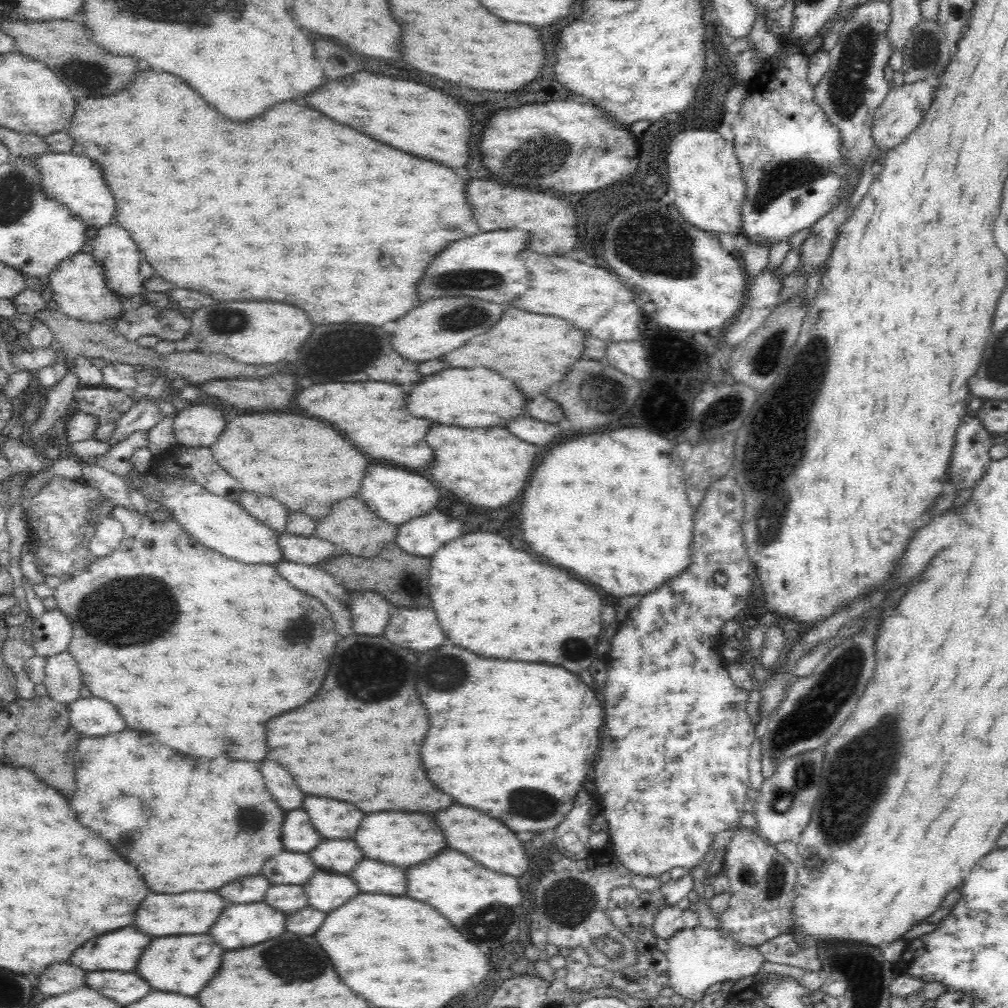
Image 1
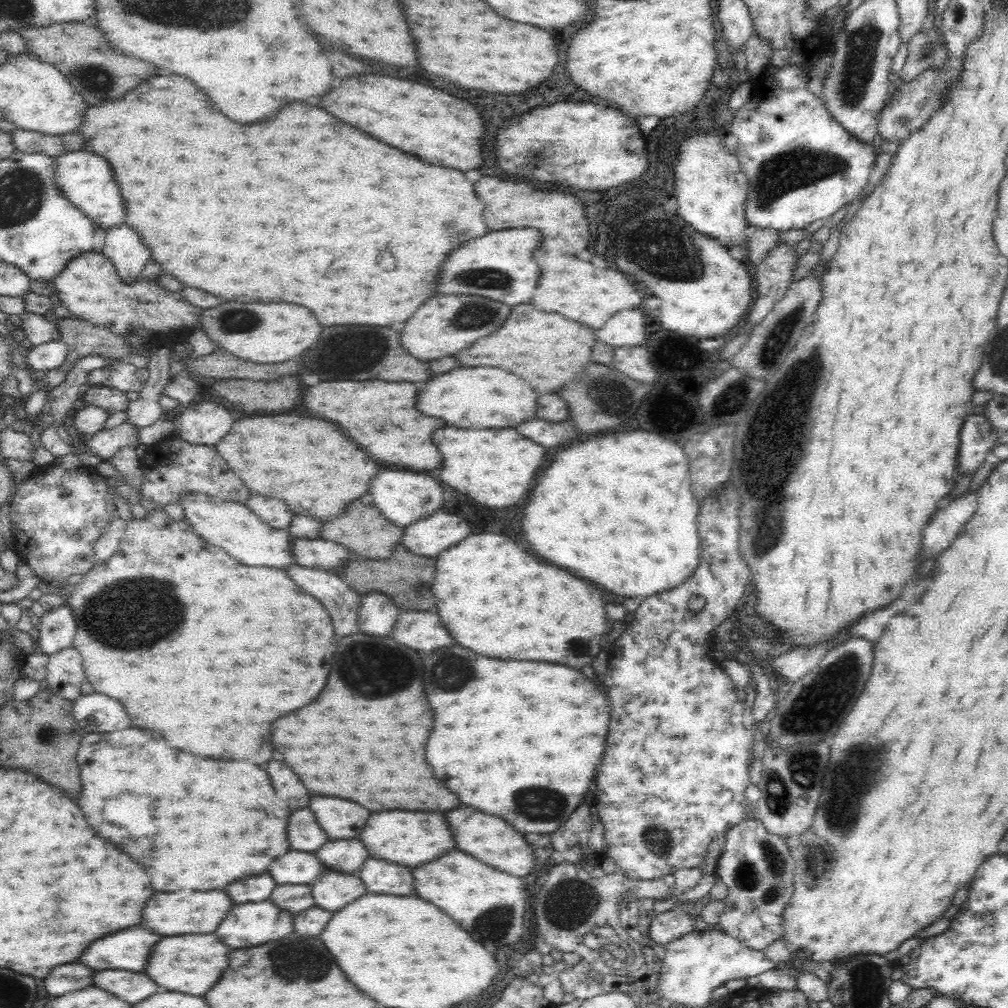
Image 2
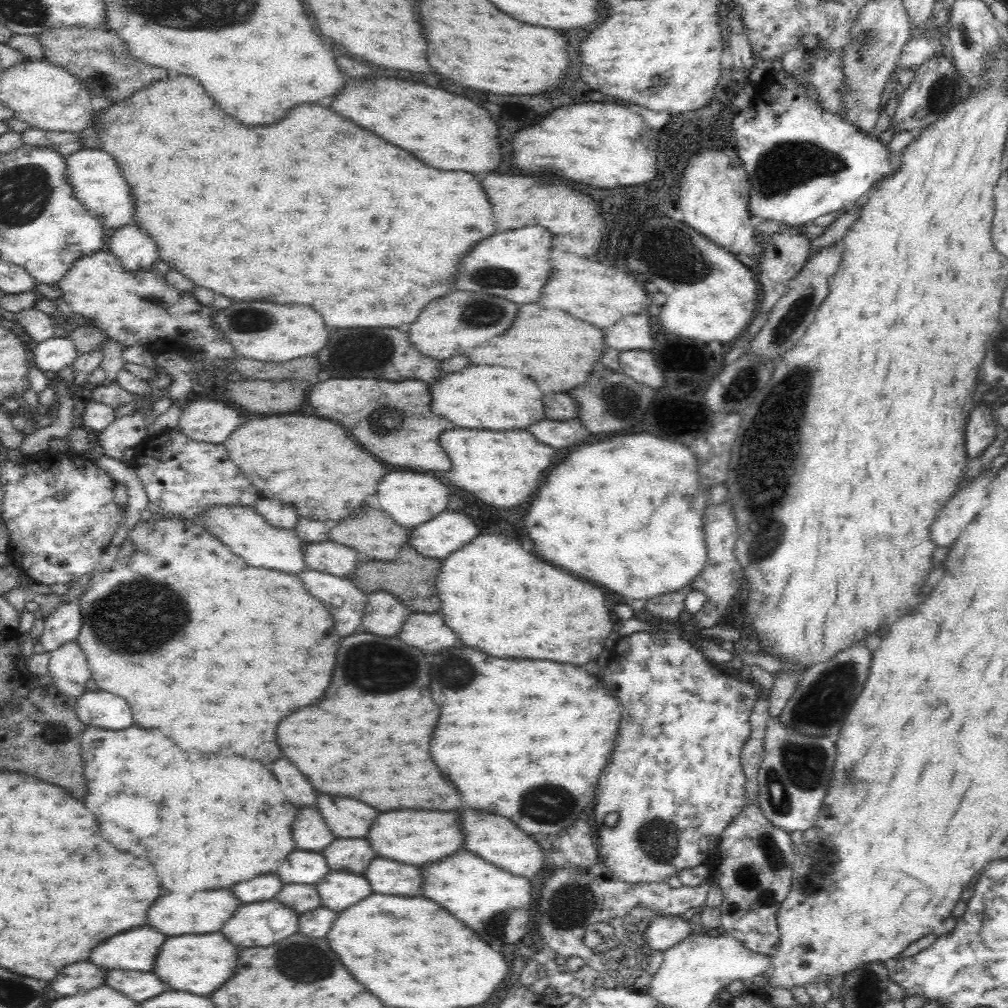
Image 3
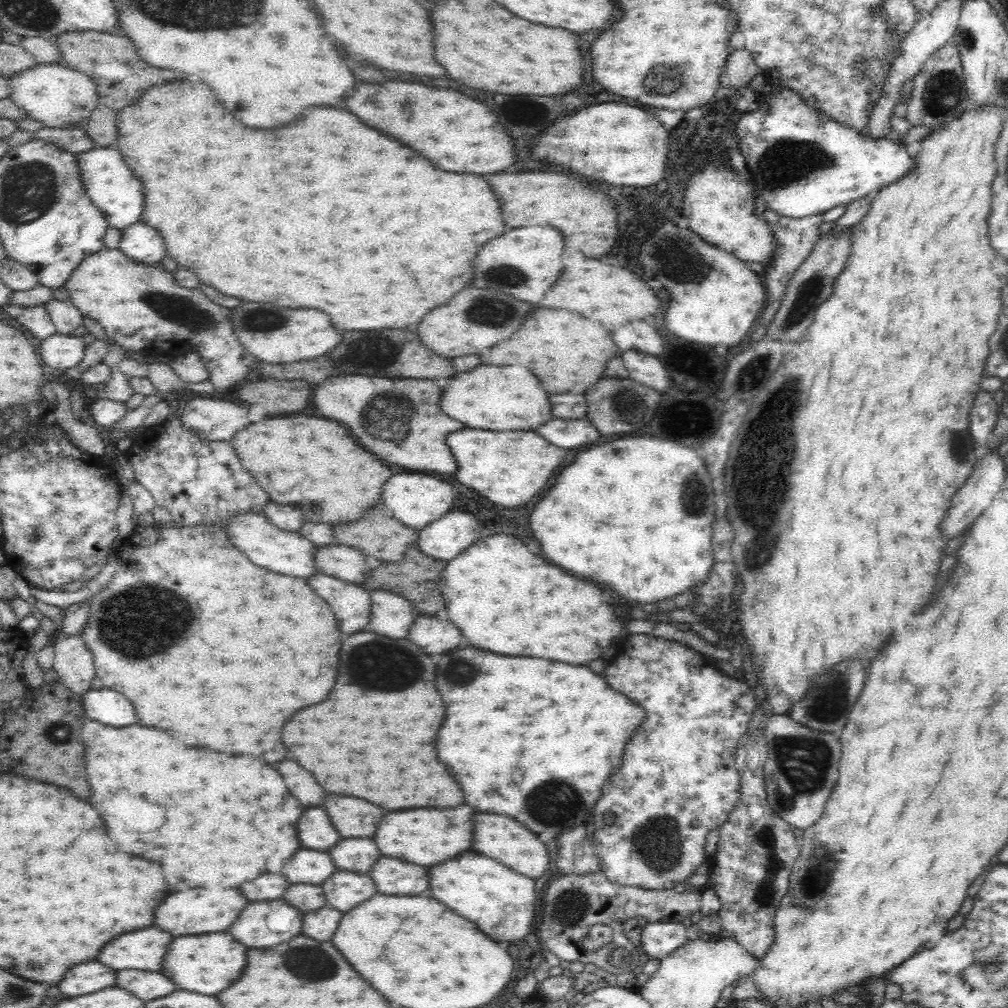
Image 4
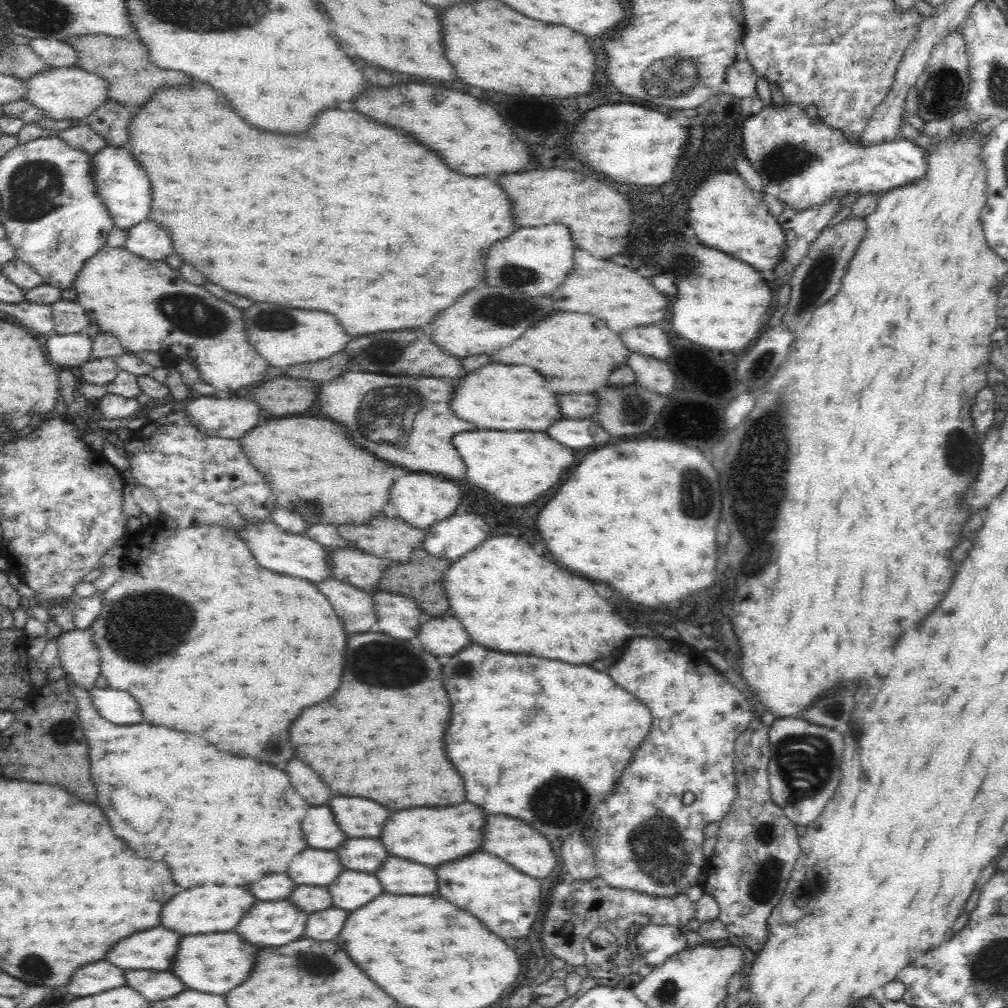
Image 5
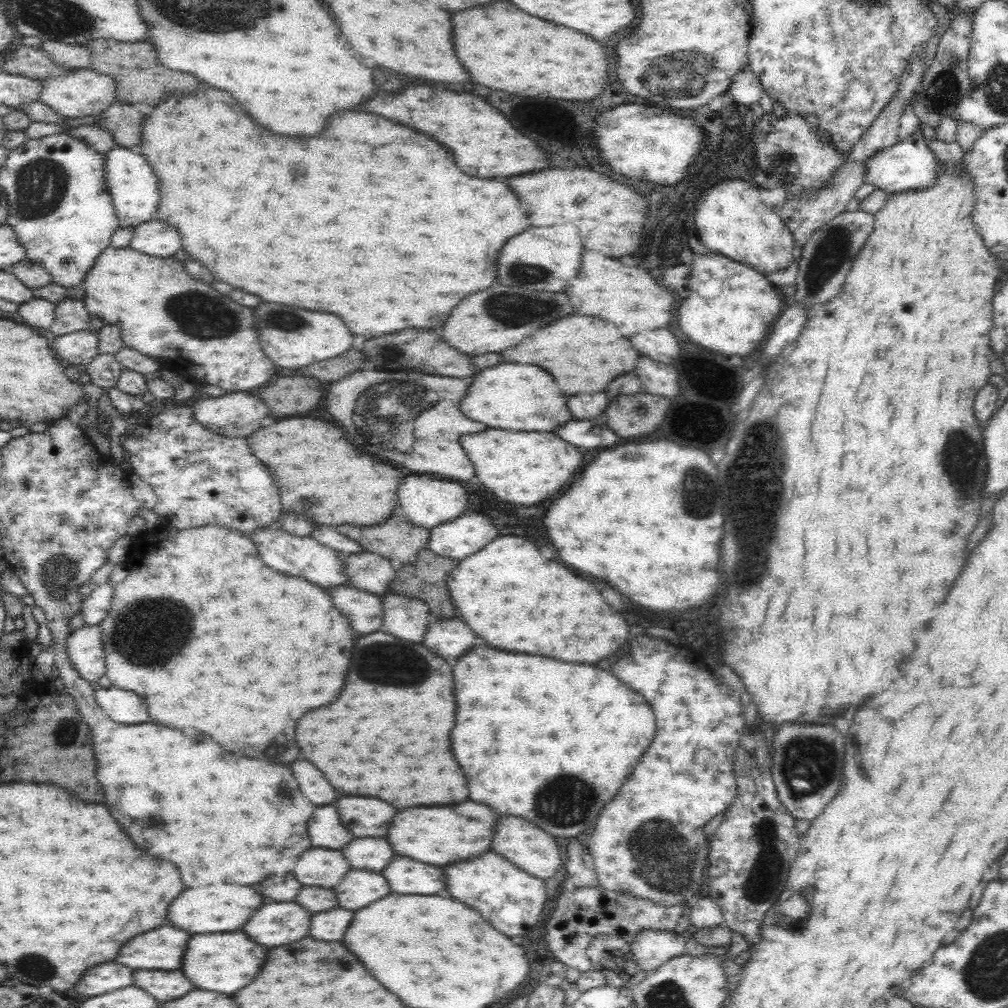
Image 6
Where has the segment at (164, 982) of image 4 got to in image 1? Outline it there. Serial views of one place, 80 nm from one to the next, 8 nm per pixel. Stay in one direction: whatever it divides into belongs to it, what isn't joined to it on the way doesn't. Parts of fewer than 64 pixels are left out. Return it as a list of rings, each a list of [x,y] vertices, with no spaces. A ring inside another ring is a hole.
[[[86,972],[86,984],[120,1006],[138,1002],[150,992],[150,986],[134,972]]]

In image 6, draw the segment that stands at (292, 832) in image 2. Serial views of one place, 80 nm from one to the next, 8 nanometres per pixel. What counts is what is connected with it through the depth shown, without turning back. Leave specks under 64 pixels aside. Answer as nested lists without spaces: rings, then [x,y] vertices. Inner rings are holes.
[[[318,806],[314,810],[312,818],[308,820],[308,836],[312,847],[328,850],[340,850],[353,839],[340,824],[334,806]]]

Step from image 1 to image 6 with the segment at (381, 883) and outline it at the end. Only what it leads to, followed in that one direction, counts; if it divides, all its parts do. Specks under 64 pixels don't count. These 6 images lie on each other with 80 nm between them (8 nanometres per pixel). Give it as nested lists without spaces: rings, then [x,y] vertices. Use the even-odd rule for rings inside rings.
[[[394,856],[387,864],[381,872],[394,894],[430,896],[444,888],[442,870],[438,866],[428,866],[402,856]]]

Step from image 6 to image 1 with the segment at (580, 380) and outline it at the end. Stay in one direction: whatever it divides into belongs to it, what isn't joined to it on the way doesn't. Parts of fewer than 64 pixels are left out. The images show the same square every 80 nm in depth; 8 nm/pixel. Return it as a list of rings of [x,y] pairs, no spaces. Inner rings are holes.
[[[508,308],[498,324],[494,324],[488,332],[470,338],[470,342],[458,346],[458,350],[444,354],[442,360],[452,368],[484,366],[494,372],[512,372],[502,376],[510,378],[526,398],[532,398],[536,394],[544,394],[552,382],[564,378],[568,366],[576,362],[584,352],[582,338],[584,332],[572,328],[568,322],[562,322],[562,318],[550,318],[518,308]]]

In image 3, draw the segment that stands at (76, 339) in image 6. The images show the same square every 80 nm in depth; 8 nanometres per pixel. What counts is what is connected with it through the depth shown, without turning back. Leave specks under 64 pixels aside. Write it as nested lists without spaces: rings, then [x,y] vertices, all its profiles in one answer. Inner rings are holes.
[[[52,337],[45,341],[31,344],[34,353],[32,365],[42,372],[58,373],[62,368],[73,364],[76,358],[76,347],[68,337]]]

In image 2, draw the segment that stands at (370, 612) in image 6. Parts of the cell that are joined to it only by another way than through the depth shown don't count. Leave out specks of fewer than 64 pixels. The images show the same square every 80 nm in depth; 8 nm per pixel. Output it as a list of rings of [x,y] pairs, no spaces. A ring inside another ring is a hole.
[[[296,563],[284,570],[305,593],[326,606],[338,636],[357,632],[356,614],[362,597],[356,594],[345,577],[326,570],[304,568]]]

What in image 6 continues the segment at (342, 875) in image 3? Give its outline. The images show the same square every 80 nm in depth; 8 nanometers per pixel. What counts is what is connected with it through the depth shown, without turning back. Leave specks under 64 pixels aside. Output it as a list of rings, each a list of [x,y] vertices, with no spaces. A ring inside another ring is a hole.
[[[356,869],[348,870],[344,878],[330,889],[334,891],[338,906],[346,910],[360,910],[390,892],[386,879],[380,874]]]

